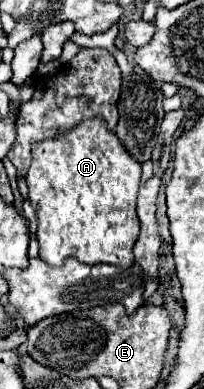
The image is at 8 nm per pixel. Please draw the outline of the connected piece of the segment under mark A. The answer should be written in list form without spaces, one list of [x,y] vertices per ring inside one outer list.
[[[92,117],[78,123],[66,133],[36,141],[32,145],[32,163],[28,171],[28,199],[38,215],[40,259],[50,265],[62,265],[66,257],[76,257],[84,263],[110,263],[128,269],[134,261],[132,245],[138,239],[136,193],[140,185],[140,163],[118,141],[116,133],[106,127],[106,121]]]

